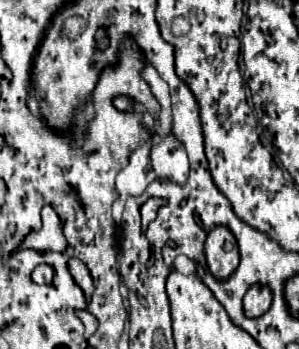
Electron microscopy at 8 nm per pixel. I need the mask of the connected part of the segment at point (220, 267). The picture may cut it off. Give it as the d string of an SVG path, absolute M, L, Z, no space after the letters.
M218 226L208 232L204 252L206 252L208 270L212 272L212 276L216 280L230 278L240 262L236 240L234 240L232 232L224 226Z

